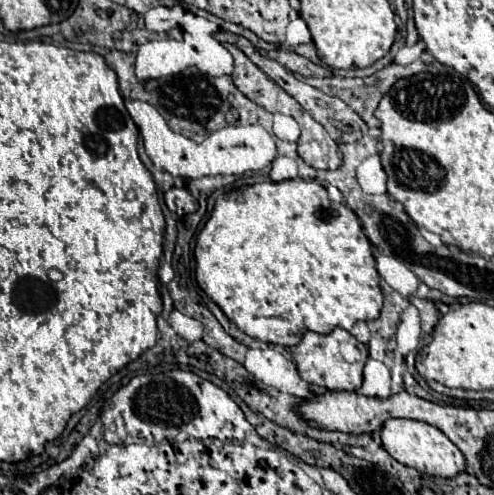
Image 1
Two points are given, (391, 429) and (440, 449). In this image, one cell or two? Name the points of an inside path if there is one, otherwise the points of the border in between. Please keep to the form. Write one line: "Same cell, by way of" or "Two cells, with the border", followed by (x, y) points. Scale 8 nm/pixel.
Same cell, by way of (438, 449)

